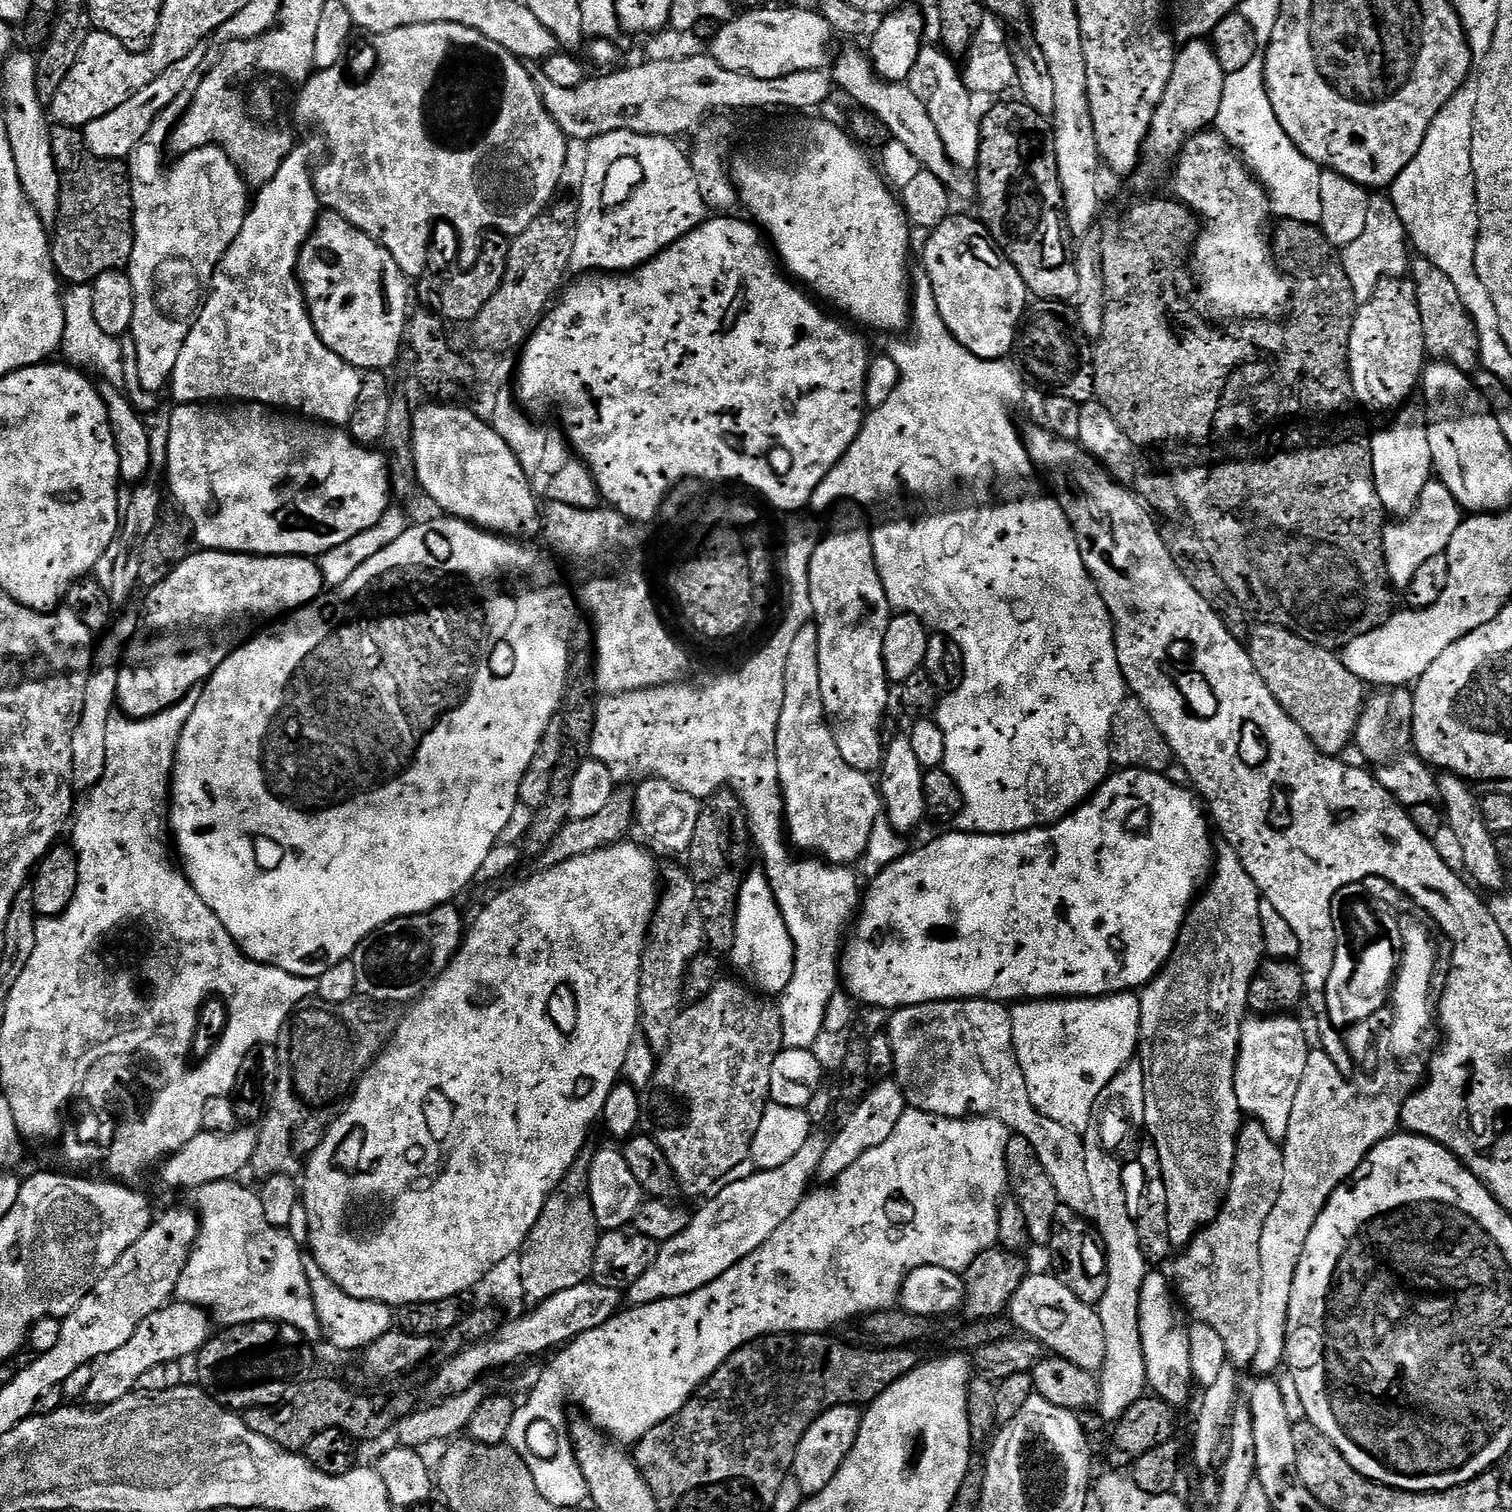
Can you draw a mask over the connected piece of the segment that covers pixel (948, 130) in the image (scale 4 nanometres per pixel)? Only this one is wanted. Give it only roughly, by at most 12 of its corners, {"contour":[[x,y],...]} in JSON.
{"contour":[[943,47],[920,49],[906,81],[946,154],[975,169],[973,93]]}

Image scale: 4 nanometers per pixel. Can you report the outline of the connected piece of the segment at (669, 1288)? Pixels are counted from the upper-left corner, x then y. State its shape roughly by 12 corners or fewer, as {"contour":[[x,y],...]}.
{"contour":[[813,1131],[777,1169],[725,1183],[654,1266],[632,1306],[682,1298],[754,1254],[813,1187]]}

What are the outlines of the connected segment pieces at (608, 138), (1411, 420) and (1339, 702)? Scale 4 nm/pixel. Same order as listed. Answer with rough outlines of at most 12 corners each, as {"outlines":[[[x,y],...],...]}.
{"outlines":[[[588,141],[571,271],[628,274],[706,219],[689,153]],[[1404,406],[1372,441],[1378,498],[1412,515],[1434,476],[1429,417]],[[1260,624],[1248,649],[1315,748],[1353,743],[1364,682],[1331,649]]]}

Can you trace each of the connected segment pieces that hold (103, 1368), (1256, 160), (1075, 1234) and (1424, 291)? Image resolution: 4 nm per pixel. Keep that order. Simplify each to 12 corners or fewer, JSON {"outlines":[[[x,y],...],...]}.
{"outlines":[[[169,1302],[99,1361],[87,1403],[118,1402],[212,1339],[209,1313]],[[1258,54],[1224,77],[1215,131],[1279,219],[1319,225],[1320,175],[1282,130]],[[1060,1204],[1051,1271],[1082,1302],[1099,1305],[1108,1257],[1097,1229]],[[1416,258],[1410,279],[1424,350],[1459,372],[1481,367],[1476,323],[1454,282]]]}

